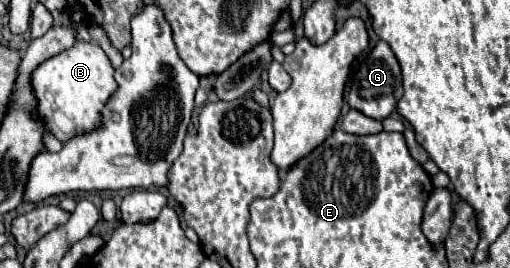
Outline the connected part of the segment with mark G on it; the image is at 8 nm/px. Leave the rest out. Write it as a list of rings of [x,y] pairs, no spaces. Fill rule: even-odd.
[[[378,41],[370,49],[370,53],[360,59],[356,71],[352,73],[350,83],[352,85],[350,85],[350,93],[348,93],[348,103],[352,109],[358,109],[360,113],[364,113],[372,119],[380,119],[380,121],[396,109],[396,103],[402,97],[402,73],[400,73],[400,65],[386,41]]]

